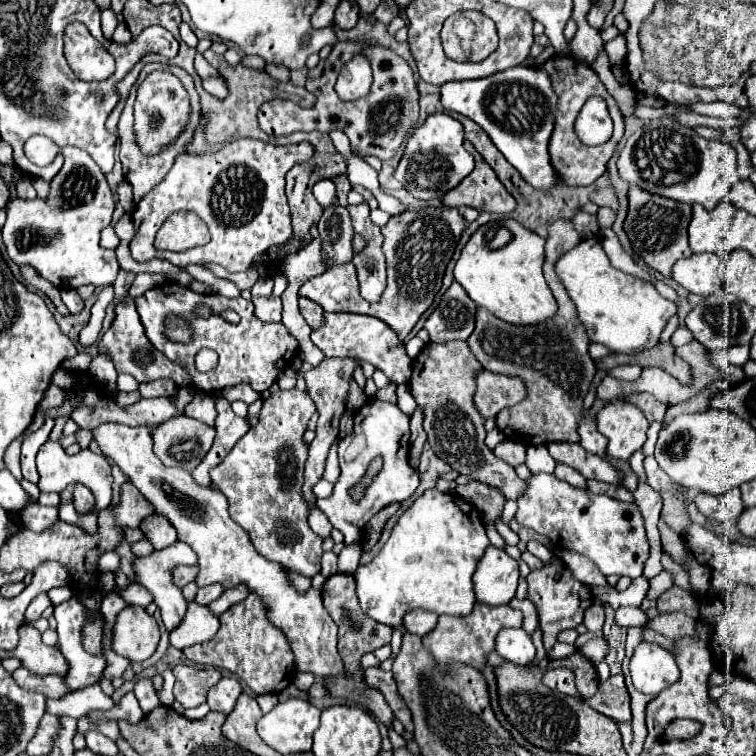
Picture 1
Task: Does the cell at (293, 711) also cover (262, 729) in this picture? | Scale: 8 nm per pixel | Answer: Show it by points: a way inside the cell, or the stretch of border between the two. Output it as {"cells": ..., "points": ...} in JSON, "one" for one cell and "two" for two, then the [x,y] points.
{"cells":"one","points":[[282,725]]}

